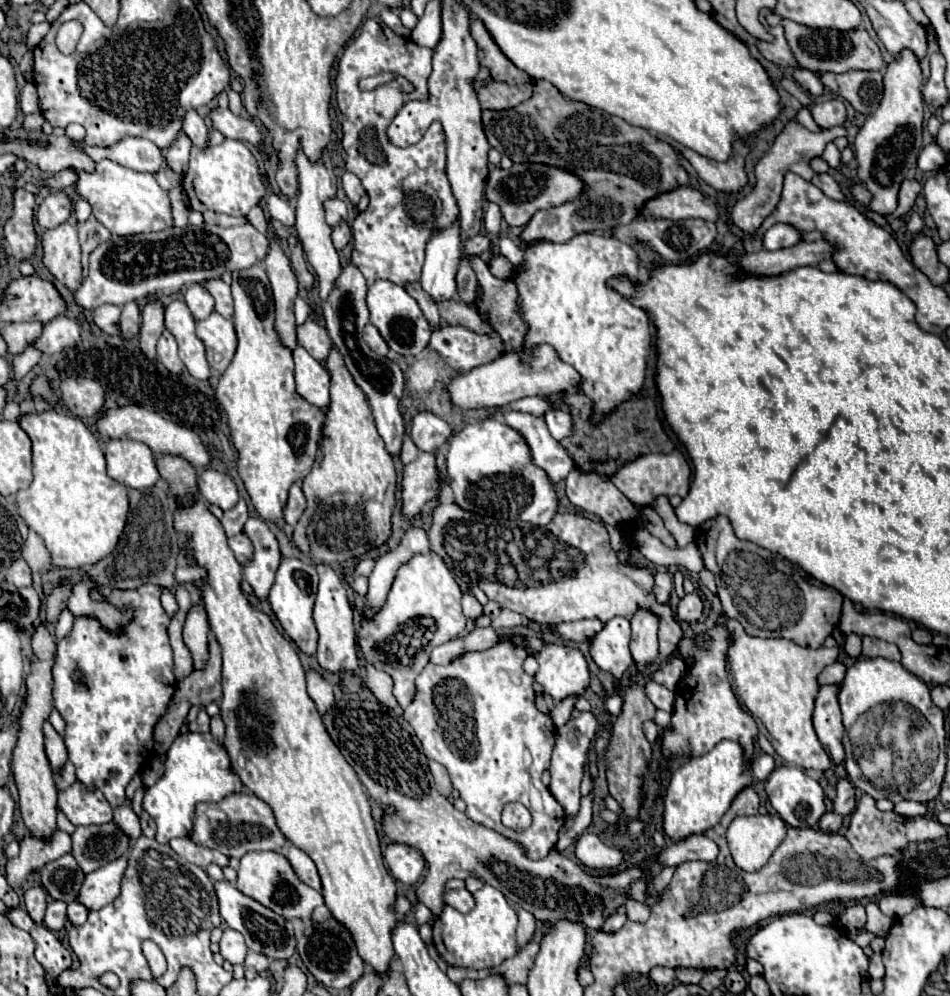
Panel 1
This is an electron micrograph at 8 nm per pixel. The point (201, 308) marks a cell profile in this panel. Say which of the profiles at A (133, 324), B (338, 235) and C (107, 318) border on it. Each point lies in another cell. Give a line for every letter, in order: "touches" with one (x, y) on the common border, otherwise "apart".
A: apart
B: apart
C: apart

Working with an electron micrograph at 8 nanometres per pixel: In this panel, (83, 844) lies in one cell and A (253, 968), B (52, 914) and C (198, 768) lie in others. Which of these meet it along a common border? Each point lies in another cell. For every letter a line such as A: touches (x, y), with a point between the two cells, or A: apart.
A: apart
B: apart
C: apart

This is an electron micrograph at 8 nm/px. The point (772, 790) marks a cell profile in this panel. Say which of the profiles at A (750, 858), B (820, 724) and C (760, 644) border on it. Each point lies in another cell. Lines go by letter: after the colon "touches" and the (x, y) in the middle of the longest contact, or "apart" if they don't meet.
A: touches (782, 819)
B: apart
C: touches (795, 765)

